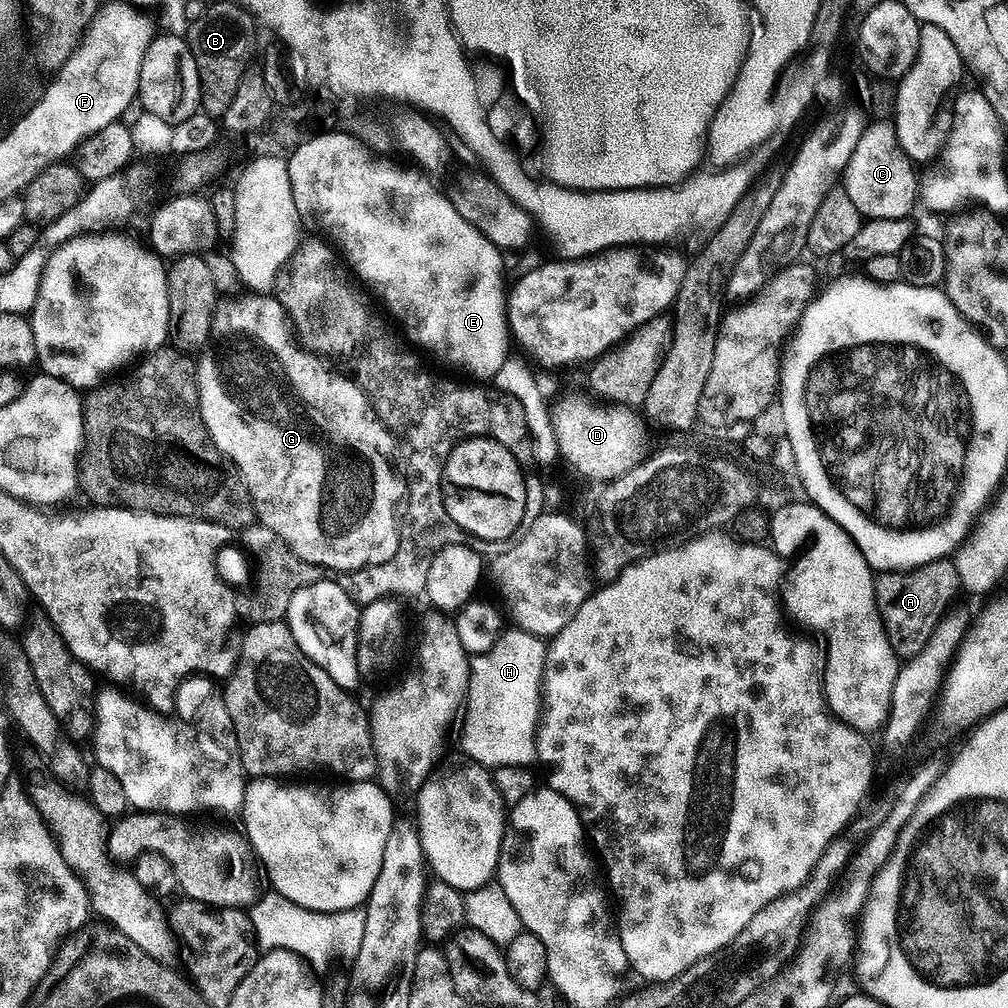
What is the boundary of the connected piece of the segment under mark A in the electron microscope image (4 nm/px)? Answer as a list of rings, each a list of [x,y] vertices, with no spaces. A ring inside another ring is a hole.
[[[952,558],[926,562],[917,568],[905,568],[899,572],[882,572],[875,577],[874,591],[876,594],[876,608],[880,612],[880,620],[884,630],[890,638],[890,646],[896,651],[897,657],[907,658],[918,654],[922,646],[926,646],[926,638],[934,634],[934,626],[938,626],[944,613],[953,605],[956,592],[961,591],[956,561]]]

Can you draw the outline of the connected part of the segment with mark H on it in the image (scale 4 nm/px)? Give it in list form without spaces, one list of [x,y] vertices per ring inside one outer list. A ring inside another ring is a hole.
[[[512,626],[501,632],[490,650],[471,657],[468,699],[462,709],[464,729],[460,732],[460,744],[467,759],[483,764],[489,770],[528,766],[536,760],[536,725],[542,707],[547,653],[541,637]]]

